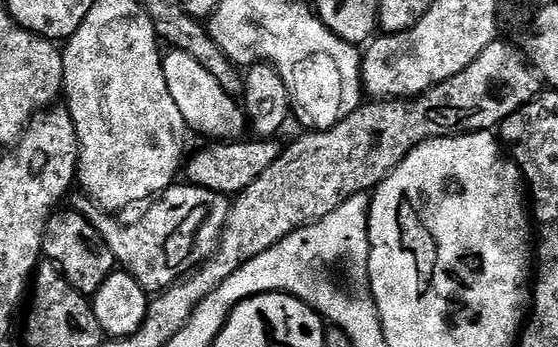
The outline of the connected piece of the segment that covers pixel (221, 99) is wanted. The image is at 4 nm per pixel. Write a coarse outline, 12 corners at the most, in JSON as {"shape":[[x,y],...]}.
{"shape":[[176,49],[161,64],[186,128],[237,141],[247,116],[236,98]]}

